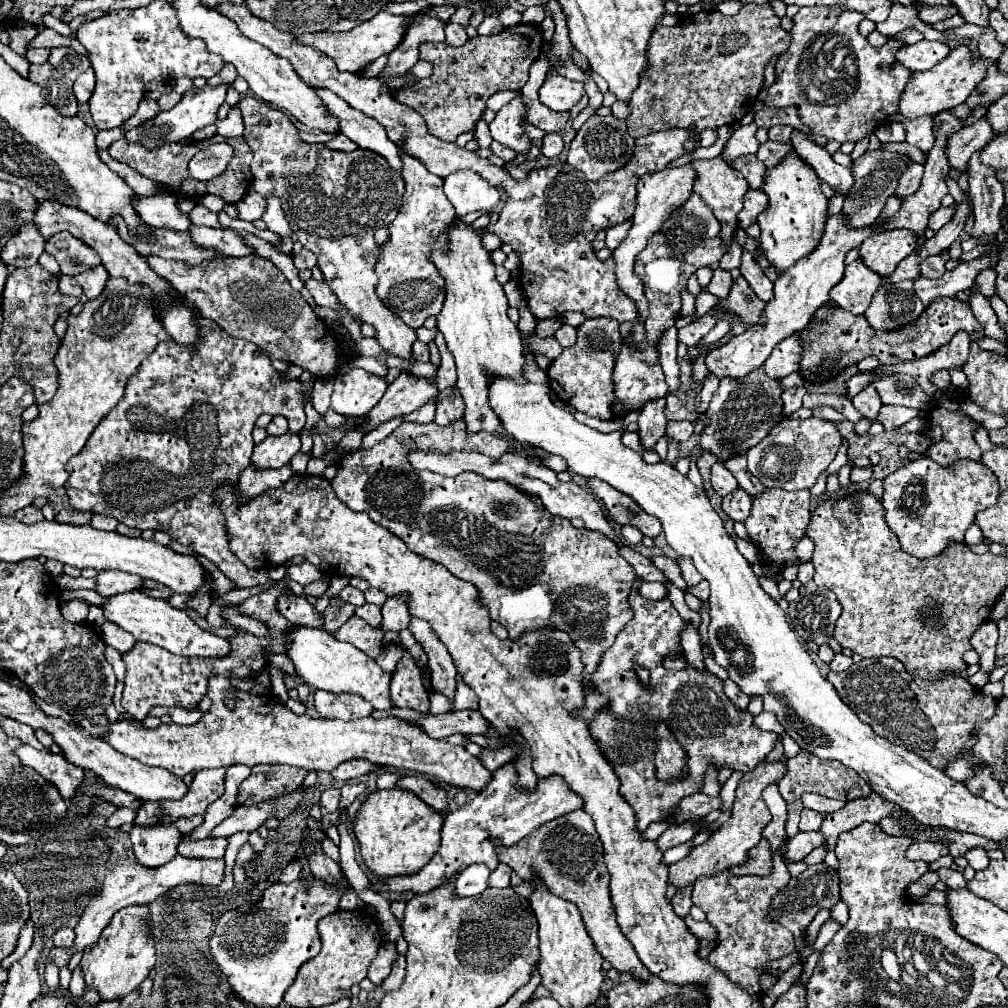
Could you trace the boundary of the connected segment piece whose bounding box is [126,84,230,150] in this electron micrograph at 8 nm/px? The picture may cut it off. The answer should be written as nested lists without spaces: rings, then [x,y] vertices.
[[[220,84],[220,86],[204,86],[204,88],[192,88],[188,90],[182,100],[172,108],[172,110],[166,110],[166,112],[160,112],[156,118],[144,122],[142,126],[138,128],[132,128],[126,132],[126,140],[128,142],[140,142],[142,146],[146,148],[158,148],[166,142],[178,142],[182,138],[190,138],[194,134],[194,130],[198,128],[204,128],[208,124],[214,124],[216,122],[216,112],[220,108],[220,104],[224,102],[224,96],[228,92],[228,84]]]

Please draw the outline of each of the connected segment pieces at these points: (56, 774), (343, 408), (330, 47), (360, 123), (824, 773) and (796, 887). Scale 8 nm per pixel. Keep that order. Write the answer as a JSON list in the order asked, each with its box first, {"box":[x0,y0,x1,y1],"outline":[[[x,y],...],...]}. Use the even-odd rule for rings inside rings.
[{"box":[16,744,84,802],"outline":[[[20,744],[16,748],[16,756],[20,758],[22,766],[34,768],[42,778],[54,784],[66,802],[72,800],[72,796],[84,782],[82,768],[68,764],[60,754],[54,754],[50,750],[36,750],[28,744]]]},{"box":[330,368,388,418],"outline":[[[354,368],[348,374],[334,378],[330,408],[348,418],[366,416],[380,402],[386,392],[386,386],[388,384],[384,378]]]},{"box":[298,12,412,72],"outline":[[[378,12],[372,20],[362,22],[360,26],[348,30],[348,32],[316,32],[316,34],[300,34],[298,42],[322,50],[328,58],[332,58],[338,64],[338,70],[346,72],[358,72],[366,64],[374,62],[382,54],[390,54],[404,38],[406,24],[412,20],[412,16],[394,16],[390,12]]]},{"box":[316,90,402,172],"outline":[[[316,90],[316,94],[326,102],[330,112],[338,118],[338,122],[342,124],[342,134],[344,136],[348,136],[352,142],[356,142],[358,148],[376,152],[378,156],[386,158],[388,166],[392,170],[402,172],[400,150],[394,142],[390,142],[386,138],[386,130],[378,120],[350,108],[342,98],[332,94],[330,90]]]},{"box":[778,750,872,838],"outline":[[[800,750],[798,756],[790,758],[788,762],[788,774],[782,778],[782,782],[778,784],[782,798],[788,804],[788,822],[786,822],[786,834],[788,838],[794,838],[800,830],[798,830],[798,820],[800,820],[800,812],[802,812],[802,802],[800,802],[800,794],[804,792],[812,792],[812,794],[822,794],[822,796],[836,796],[836,800],[856,800],[862,796],[868,796],[872,790],[866,784],[866,780],[862,780],[854,770],[848,770],[846,766],[842,766],[836,760],[820,760],[818,756],[810,754],[808,750]]]},{"box":[768,862,840,950],"outline":[[[824,862],[814,864],[808,870],[804,870],[798,878],[790,878],[790,882],[776,894],[776,898],[772,898],[768,918],[772,922],[778,922],[778,924],[786,926],[794,934],[798,950],[802,950],[804,948],[802,932],[814,920],[818,910],[834,908],[840,902],[840,888],[838,888],[838,884],[840,884],[840,876],[838,876],[836,870],[828,868]]]}]

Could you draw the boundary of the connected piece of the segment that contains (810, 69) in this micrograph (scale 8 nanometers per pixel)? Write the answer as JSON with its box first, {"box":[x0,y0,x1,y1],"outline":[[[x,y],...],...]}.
{"box":[764,6,934,152],"outline":[[[840,6],[834,8],[800,8],[800,12],[792,18],[794,26],[790,30],[790,48],[776,60],[776,82],[770,86],[764,104],[770,108],[786,108],[794,106],[798,108],[798,116],[802,122],[814,132],[822,134],[828,140],[838,142],[858,142],[860,138],[870,138],[870,148],[876,150],[882,146],[878,138],[874,136],[874,128],[882,122],[888,122],[894,118],[894,122],[902,122],[908,134],[908,144],[920,148],[922,152],[928,152],[930,146],[934,146],[934,134],[932,134],[932,118],[918,118],[918,120],[906,120],[898,114],[898,100],[904,92],[904,86],[910,78],[910,70],[902,68],[902,64],[896,62],[894,54],[902,46],[898,40],[888,40],[882,47],[870,46],[870,42],[858,32],[858,24],[864,20],[862,14],[856,10],[846,10]]]}

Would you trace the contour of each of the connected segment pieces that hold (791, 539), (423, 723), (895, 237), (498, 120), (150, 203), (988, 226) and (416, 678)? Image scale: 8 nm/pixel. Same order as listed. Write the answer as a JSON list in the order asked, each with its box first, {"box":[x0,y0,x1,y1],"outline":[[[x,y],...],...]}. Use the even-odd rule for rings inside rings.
[{"box":[744,488,810,576],"outline":[[[768,488],[766,494],[752,498],[752,510],[750,510],[750,516],[746,518],[744,526],[750,536],[750,542],[762,554],[762,564],[764,564],[768,576],[780,574],[782,568],[786,568],[786,566],[800,564],[800,560],[794,552],[794,546],[804,536],[808,522],[810,522],[810,492],[808,490],[786,492],[780,488]]]},{"box":[410,710,488,738],"outline":[[[456,710],[446,714],[428,714],[410,724],[422,728],[430,738],[446,738],[450,734],[484,734],[488,730],[488,722],[482,718],[478,710]]]},{"box":[860,230,918,276],"outline":[[[888,230],[866,238],[860,246],[860,260],[876,274],[890,276],[896,266],[914,252],[918,236],[910,230]]]},{"box":[490,98,532,152],"outline":[[[514,98],[508,106],[504,106],[496,118],[490,122],[490,134],[496,142],[500,142],[506,148],[512,148],[516,152],[524,152],[532,146],[530,138],[524,134],[522,122],[524,122],[524,104],[522,98]]]},{"box":[132,192,190,232],"outline":[[[158,192],[154,196],[138,196],[132,202],[136,214],[152,228],[170,228],[186,232],[190,228],[190,218],[182,214],[170,192]]]},{"box":[968,150,1004,242],"outline":[[[976,150],[968,162],[968,192],[974,202],[974,236],[986,242],[1002,226],[1000,210],[1004,206],[1004,190],[996,180],[996,170],[982,164],[978,154],[982,154],[982,150]]]},{"box":[390,652,430,714],"outline":[[[404,652],[402,660],[396,666],[390,696],[394,698],[394,708],[412,708],[420,714],[426,714],[430,710],[430,698],[422,686],[422,674],[408,652]]]}]

